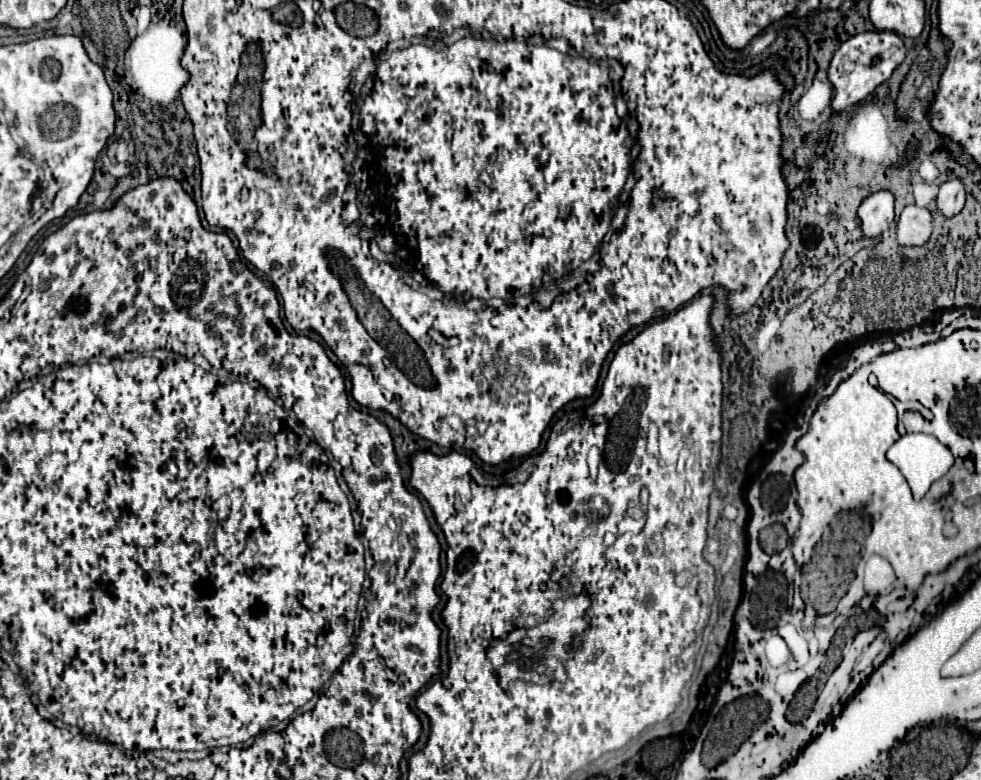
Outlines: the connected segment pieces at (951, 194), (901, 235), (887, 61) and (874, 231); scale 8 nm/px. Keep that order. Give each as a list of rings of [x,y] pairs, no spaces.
[[[949,180],[939,186],[937,194],[937,210],[943,218],[953,218],[963,210],[965,204],[965,188],[959,180]]]
[[[907,206],[895,230],[899,246],[923,246],[931,236],[931,214],[921,206]]]
[[[873,30],[851,36],[847,42],[843,42],[841,48],[833,54],[833,60],[827,70],[827,78],[833,84],[833,114],[841,114],[849,106],[855,106],[859,100],[869,96],[881,82],[885,82],[891,76],[891,72],[903,62],[903,58],[905,46],[895,32]]]
[[[887,190],[871,194],[861,202],[857,216],[861,220],[863,238],[881,236],[893,222],[893,194]]]

